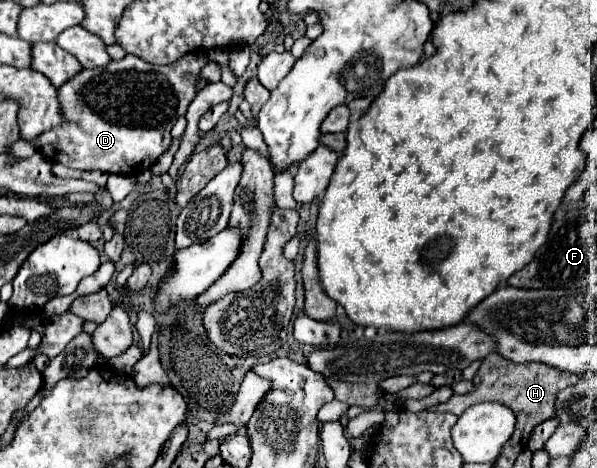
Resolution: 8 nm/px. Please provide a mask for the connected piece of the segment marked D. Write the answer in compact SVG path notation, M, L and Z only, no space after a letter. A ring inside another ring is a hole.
M126 54L118 62L110 62L104 68L92 68L74 76L68 84L58 90L60 106L68 124L44 132L40 140L34 140L34 146L50 162L60 162L76 170L100 170L106 174L126 174L138 176L140 172L154 166L158 156L170 146L170 130L180 114L186 112L188 104L196 96L196 80L200 78L200 68L208 62L206 54L186 54L180 60L164 66L148 64L136 56Z

